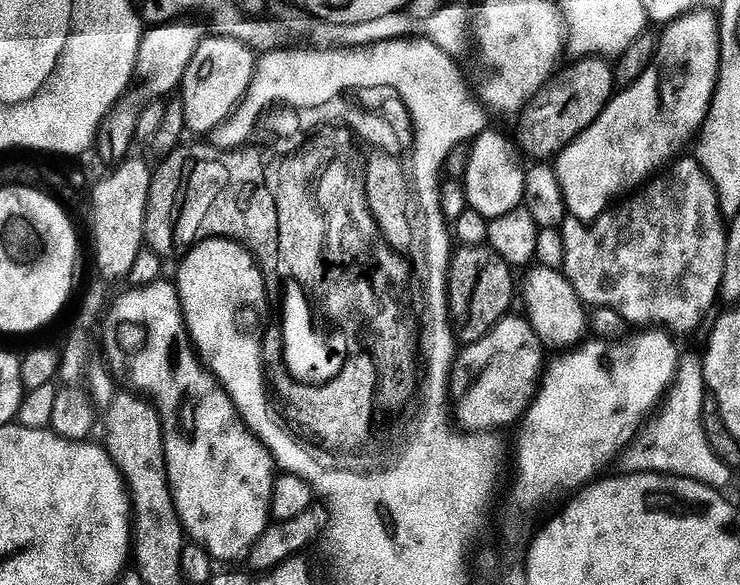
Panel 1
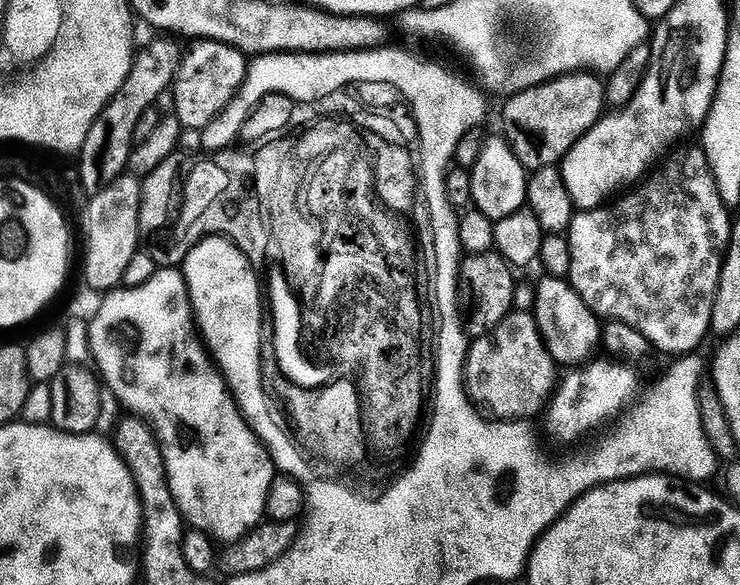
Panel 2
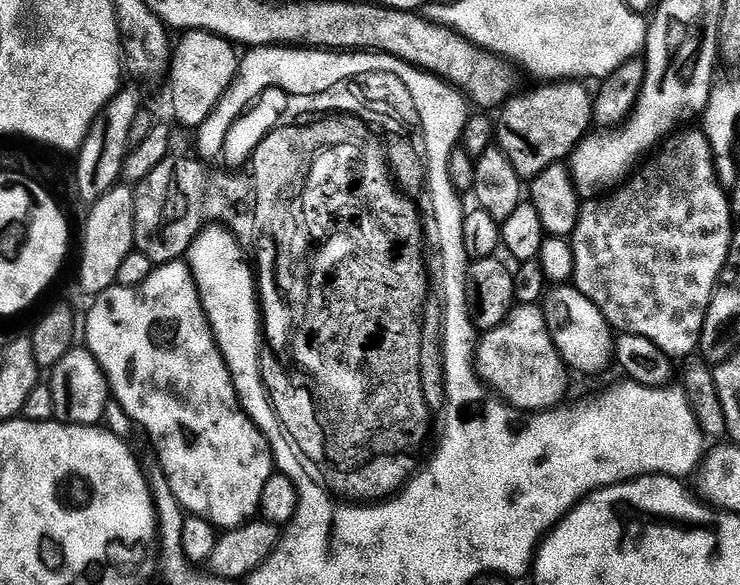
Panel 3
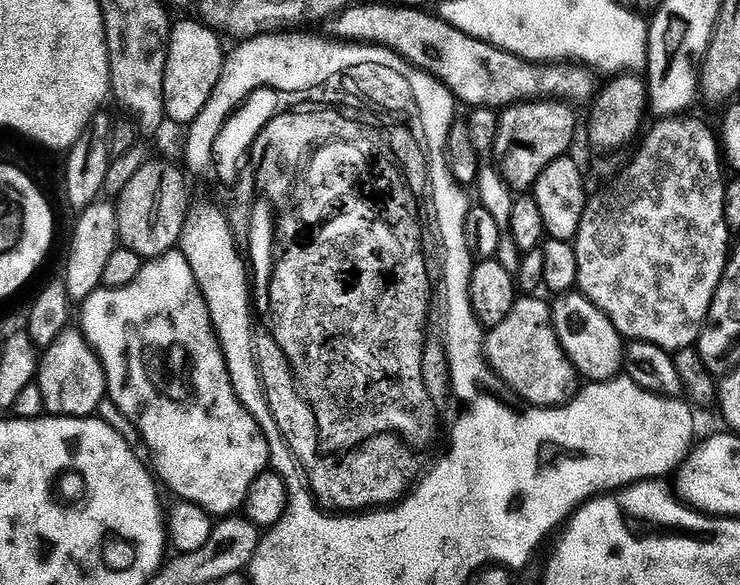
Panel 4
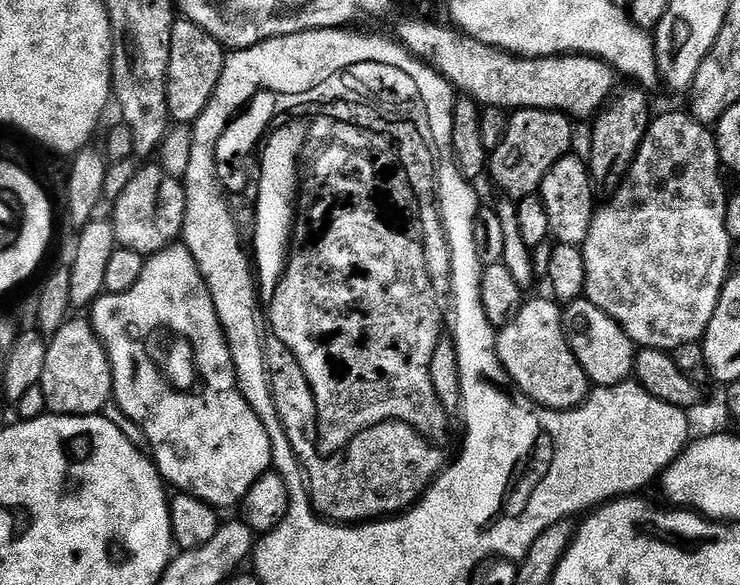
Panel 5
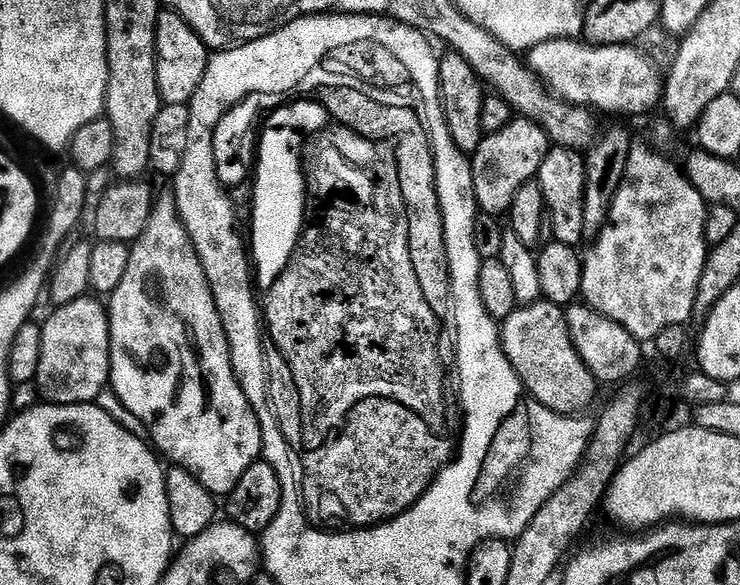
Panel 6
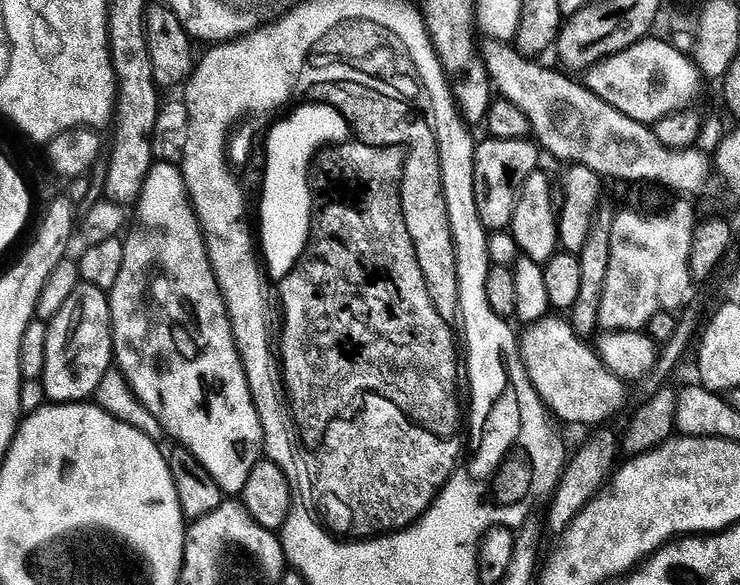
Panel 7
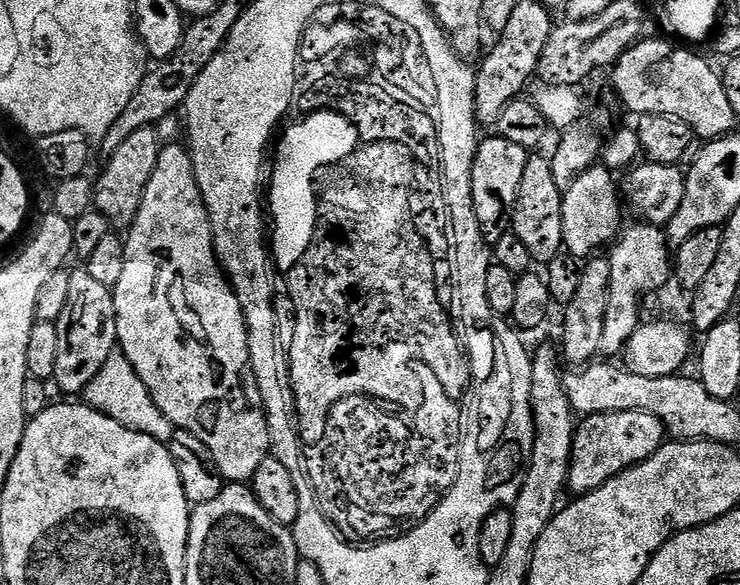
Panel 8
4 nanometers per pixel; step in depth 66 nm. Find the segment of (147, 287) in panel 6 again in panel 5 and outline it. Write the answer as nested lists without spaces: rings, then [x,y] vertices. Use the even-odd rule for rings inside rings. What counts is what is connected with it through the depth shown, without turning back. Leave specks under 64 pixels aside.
[[[175,242],[160,252],[149,255],[144,260],[144,268],[141,270],[138,280],[125,292],[111,293],[107,298],[109,299],[108,304],[96,302],[91,305],[90,323],[95,328],[96,335],[104,343],[104,348],[108,352],[108,361],[112,363],[114,404],[117,404],[144,431],[144,436],[148,439],[149,446],[152,447],[151,455],[154,457],[156,469],[160,471],[161,480],[167,482],[171,487],[173,484],[173,489],[189,492],[199,500],[205,500],[207,504],[211,504],[217,510],[225,510],[224,508],[230,507],[231,504],[232,507],[239,505],[242,497],[248,493],[256,479],[273,467],[270,434],[266,434],[266,426],[262,426],[262,418],[258,418],[258,414],[254,414],[250,402],[246,402],[246,398],[240,393],[234,362],[220,325],[218,310],[214,310],[214,298],[210,298],[210,290],[190,254],[190,250],[184,243]]]

